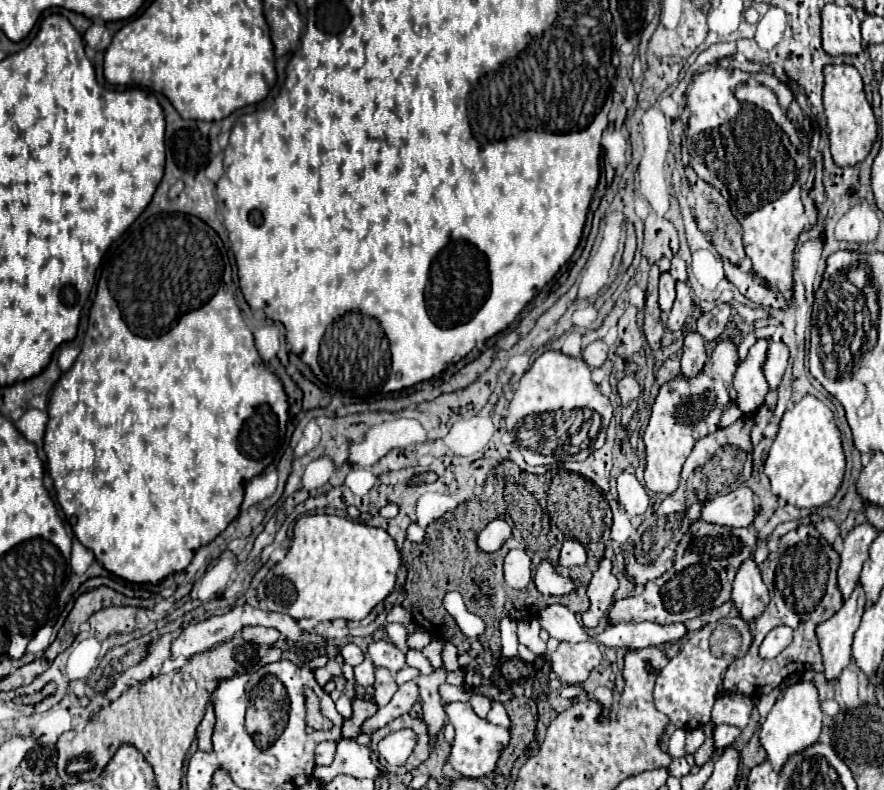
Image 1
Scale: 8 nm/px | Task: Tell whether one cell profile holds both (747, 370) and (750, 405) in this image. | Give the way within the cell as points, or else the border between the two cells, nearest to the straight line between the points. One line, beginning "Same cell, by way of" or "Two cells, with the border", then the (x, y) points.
Same cell, by way of (746, 388)

